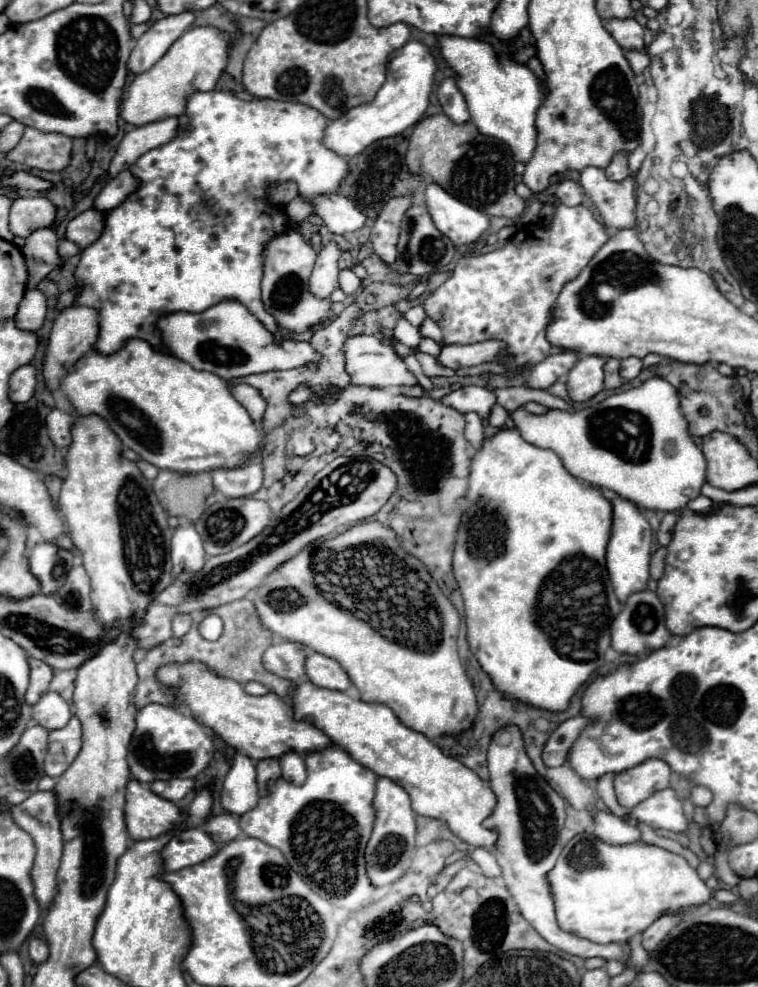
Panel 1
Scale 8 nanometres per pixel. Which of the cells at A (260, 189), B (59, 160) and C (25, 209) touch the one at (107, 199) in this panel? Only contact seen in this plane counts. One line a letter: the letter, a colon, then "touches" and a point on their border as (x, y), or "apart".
A: touches (128, 194)
B: apart
C: apart

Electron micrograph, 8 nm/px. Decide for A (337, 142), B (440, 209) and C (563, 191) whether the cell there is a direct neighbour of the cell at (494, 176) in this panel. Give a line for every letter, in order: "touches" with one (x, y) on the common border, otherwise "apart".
A: touches (417, 122)
B: touches (460, 200)
C: apart

